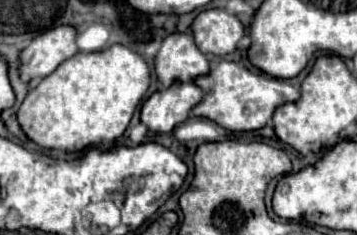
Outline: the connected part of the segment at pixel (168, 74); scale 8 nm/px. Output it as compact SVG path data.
M172 33L162 41L162 49L156 53L154 69L158 81L170 87L174 81L194 81L198 75L210 71L208 59L194 45L192 33Z

